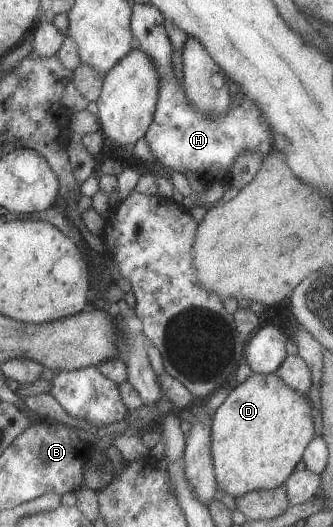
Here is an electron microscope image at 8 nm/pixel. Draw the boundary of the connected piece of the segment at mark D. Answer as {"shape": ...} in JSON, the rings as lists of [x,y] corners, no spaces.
{"shape":[[[276,372],[268,374],[249,374],[249,377],[247,377],[245,381],[232,387],[225,396],[223,403],[218,405],[217,409],[214,411],[209,426],[211,438],[210,450],[218,493],[225,491],[225,493],[232,495],[233,499],[249,493],[250,491],[270,490],[277,486],[284,485],[284,481],[289,477],[289,474],[295,470],[295,463],[302,458],[304,449],[315,437],[315,433],[313,432],[312,405],[310,404],[308,397],[304,396],[302,393],[298,393],[298,391],[292,390]]]}

